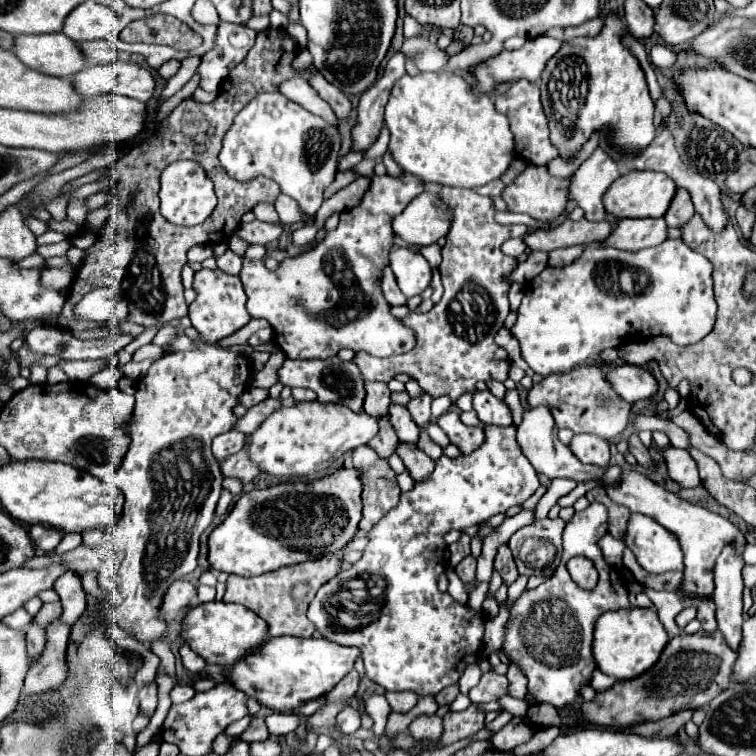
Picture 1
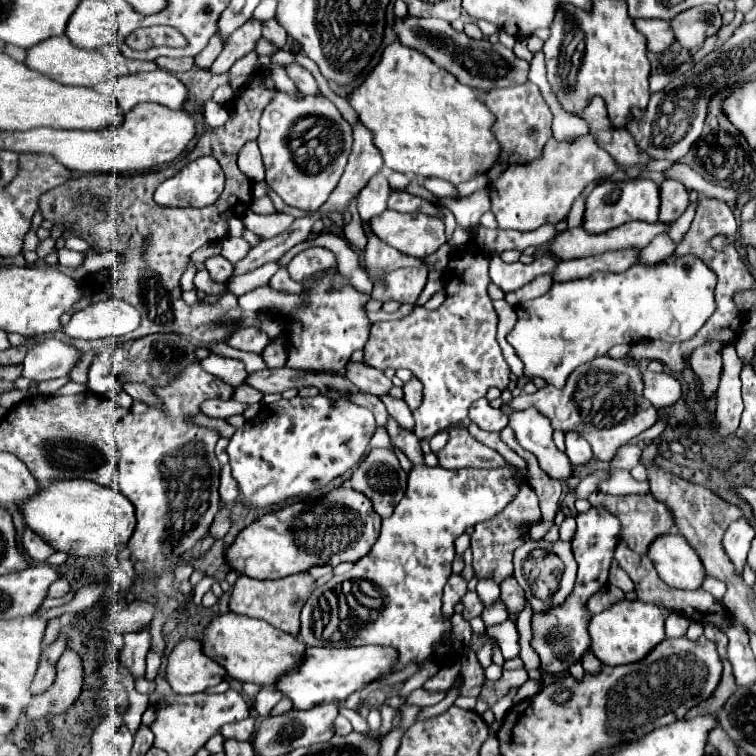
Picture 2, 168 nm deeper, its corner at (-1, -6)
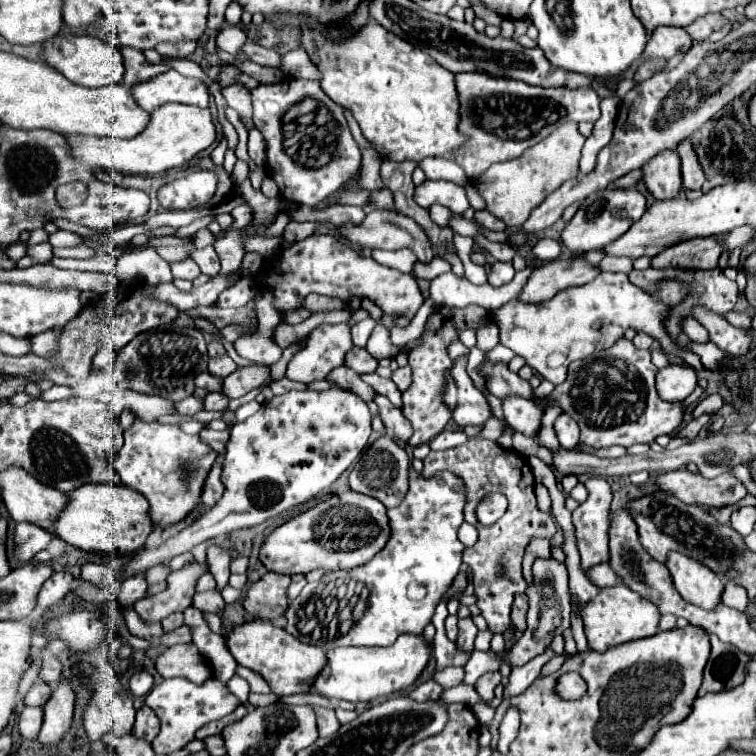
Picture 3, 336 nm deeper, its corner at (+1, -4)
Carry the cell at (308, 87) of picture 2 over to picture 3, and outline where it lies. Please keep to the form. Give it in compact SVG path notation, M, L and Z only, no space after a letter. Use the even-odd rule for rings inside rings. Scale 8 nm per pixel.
M244 43L242 53L258 65L268 65L268 67L278 67L280 65L280 55L274 49L266 49L258 43Z

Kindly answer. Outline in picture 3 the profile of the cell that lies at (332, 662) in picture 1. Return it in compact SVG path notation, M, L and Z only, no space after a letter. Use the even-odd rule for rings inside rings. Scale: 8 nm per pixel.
M400 635L396 639L394 645L390 647L338 647L326 653L328 655L328 665L322 669L322 673L318 675L316 683L314 683L314 691L318 695L324 697L332 697L332 699L344 699L344 701L364 701L370 703L376 697L386 697L390 693L396 691L404 691L410 685L414 685L414 681L420 677L420 673L426 669L428 661L434 655L434 643L426 641L424 635Z

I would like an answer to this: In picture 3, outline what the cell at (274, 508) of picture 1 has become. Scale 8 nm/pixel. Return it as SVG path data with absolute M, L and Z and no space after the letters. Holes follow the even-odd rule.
M346 491L332 495L328 501L314 505L274 529L260 549L260 559L268 571L284 575L308 573L314 569L352 569L370 561L388 539L390 521L386 517L386 507L374 501L374 497Z

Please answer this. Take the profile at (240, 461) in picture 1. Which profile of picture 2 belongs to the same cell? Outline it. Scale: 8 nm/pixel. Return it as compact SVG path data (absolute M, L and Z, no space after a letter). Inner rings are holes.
M224 465L222 467L222 473L220 473L220 499L224 503L232 503L236 501L236 479L232 479L232 473L230 473L230 467Z

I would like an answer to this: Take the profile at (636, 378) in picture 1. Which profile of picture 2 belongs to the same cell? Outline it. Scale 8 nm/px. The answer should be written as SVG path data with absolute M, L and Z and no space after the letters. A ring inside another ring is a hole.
M644 371L642 379L644 379L644 397L656 409L662 409L662 407L668 407L668 405L676 403L682 395L682 387L680 387L678 379L674 379L668 373Z

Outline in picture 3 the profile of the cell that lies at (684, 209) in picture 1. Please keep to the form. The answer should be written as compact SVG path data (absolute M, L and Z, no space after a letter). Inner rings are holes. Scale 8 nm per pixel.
M662 151L658 157L650 159L646 167L642 167L642 179L648 191L658 199L674 199L682 187L680 177L680 157L676 151Z

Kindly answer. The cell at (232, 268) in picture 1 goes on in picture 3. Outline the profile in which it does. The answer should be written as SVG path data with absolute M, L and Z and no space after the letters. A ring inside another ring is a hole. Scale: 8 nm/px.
M208 245L204 249L192 249L190 251L190 257L198 263L198 267L202 269L204 275L210 275L210 277L216 277L218 271L220 271L220 261L218 261L218 255L214 253L214 247Z

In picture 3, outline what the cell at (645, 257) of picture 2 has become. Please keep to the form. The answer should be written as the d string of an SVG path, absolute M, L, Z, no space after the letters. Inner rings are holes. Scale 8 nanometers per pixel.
M604 257L600 263L598 263L598 267L600 267L600 271L612 271L612 273L626 273L626 267L628 267L628 271L632 269L630 265L626 265L626 259L624 257Z

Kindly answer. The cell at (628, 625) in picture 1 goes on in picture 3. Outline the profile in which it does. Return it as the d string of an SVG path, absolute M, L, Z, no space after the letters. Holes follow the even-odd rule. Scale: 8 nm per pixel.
M626 585L600 589L600 593L584 605L580 615L584 621L588 645L590 645L590 649L594 649L598 653L602 653L614 645L626 643L626 641L652 637L658 631L658 621L660 621L658 607L654 603L638 597L638 593L630 591Z

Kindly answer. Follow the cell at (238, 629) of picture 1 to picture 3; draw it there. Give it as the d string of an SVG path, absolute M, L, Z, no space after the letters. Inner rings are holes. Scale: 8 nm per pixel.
M250 621L238 625L228 631L226 645L236 659L236 663L246 665L248 669L264 675L270 683L272 693L276 695L294 695L294 693L312 693L314 691L314 677L318 677L320 669L324 669L328 657L322 649L314 645L300 643L296 637L286 633L280 627L274 627L270 621Z

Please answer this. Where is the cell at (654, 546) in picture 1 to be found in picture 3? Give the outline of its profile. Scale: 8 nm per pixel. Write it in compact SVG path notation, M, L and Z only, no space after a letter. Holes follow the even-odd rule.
M670 553L666 567L672 573L678 593L686 601L706 611L714 611L720 605L724 581L714 571L706 569L704 565L682 553Z

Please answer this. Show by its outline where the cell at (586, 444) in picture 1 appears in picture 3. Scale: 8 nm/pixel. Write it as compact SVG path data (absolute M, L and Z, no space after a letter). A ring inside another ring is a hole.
M560 413L558 419L556 419L556 423L554 423L554 431L556 431L558 441L560 441L562 447L576 449L580 429L578 429L578 423L572 417L566 417L566 413Z

